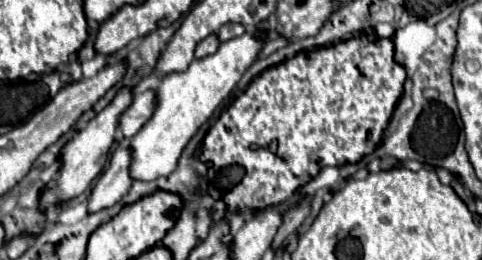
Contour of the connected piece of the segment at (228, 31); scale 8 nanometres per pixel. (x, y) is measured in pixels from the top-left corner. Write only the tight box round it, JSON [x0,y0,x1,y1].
[218,23,246,41]

